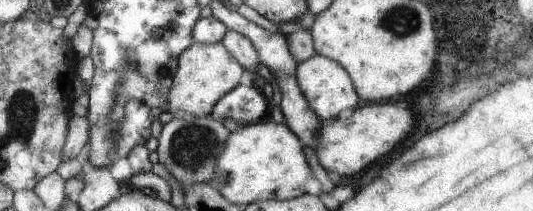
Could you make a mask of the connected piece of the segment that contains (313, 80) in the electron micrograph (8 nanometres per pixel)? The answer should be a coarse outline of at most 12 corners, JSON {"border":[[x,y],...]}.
{"border":[[315,54],[300,62],[301,92],[322,119],[355,108],[348,69]]}

